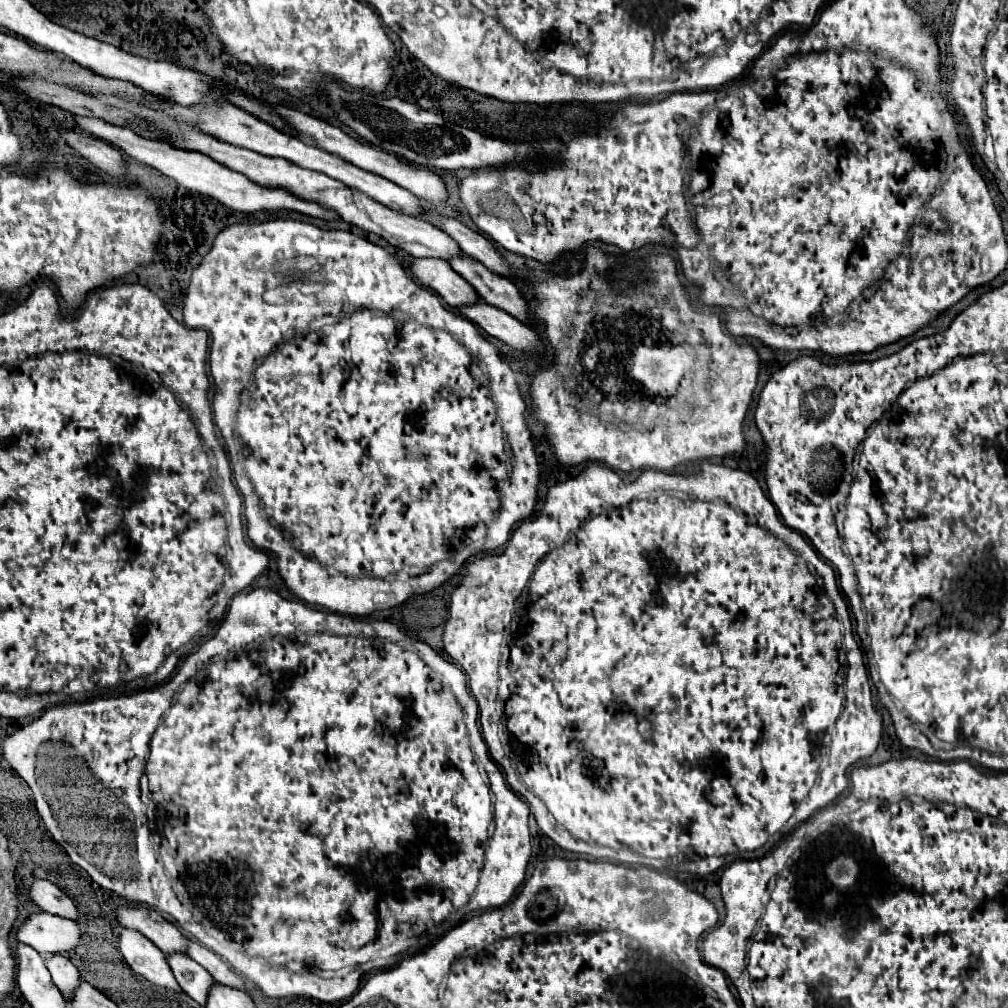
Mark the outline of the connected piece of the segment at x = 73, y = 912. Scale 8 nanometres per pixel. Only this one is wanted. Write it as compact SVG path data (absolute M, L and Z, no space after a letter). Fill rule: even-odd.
M47 880L33 882L31 898L35 900L37 906L41 906L49 914L57 914L57 916L69 918L73 922L77 922L77 918L79 918L79 912L77 912L77 906L73 904L73 900Z

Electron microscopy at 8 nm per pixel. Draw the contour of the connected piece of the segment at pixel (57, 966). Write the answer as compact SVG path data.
M55 954L55 956L49 956L45 960L45 966L49 968L51 978L53 978L55 986L61 990L63 998L69 1000L73 996L73 990L77 990L79 980L81 980L81 976L79 976L77 968L73 966L73 962L69 962L67 958Z

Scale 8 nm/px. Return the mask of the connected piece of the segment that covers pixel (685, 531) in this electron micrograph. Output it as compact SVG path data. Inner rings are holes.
M593 462L587 464L587 468L581 470L575 478L551 486L543 506L543 520L539 522L537 516L533 516L531 520L533 522L527 520L525 526L529 528L529 538L533 536L535 540L533 544L539 544L539 540L543 540L553 542L553 546L551 554L547 554L547 558L543 558L543 562L535 566L533 576L521 576L527 580L531 578L531 582L527 582L527 590L523 590L525 586L499 586L501 556L507 560L515 558L517 562L517 556L513 556L513 540L509 540L503 554L483 558L479 556L467 566L461 586L457 586L451 596L449 622L445 624L443 636L445 652L465 670L469 690L479 704L481 734L489 748L489 756L503 768L509 788L529 802L531 812L545 836L549 836L563 850L583 854L585 858L592 860L633 865L646 862L647 868L654 862L654 869L671 867L675 872L693 872L707 876L723 864L729 864L729 860L733 858L731 854L753 852L761 848L769 840L769 836L787 834L807 820L813 812L835 802L849 788L849 766L865 756L871 756L881 740L881 714L873 704L863 654L851 632L851 618L845 606L847 602L839 592L833 568L823 558L819 558L813 546L799 532L787 528L779 520L775 506L771 504L771 500L767 500L753 476L721 464L701 462L699 468L691 472L645 470L635 482L625 484L611 468ZM504 721L511 742L511 762L515 764L519 776L511 768L509 757L505 756L503 744L499 740L499 722ZM535 794L543 798L543 808L537 806Z

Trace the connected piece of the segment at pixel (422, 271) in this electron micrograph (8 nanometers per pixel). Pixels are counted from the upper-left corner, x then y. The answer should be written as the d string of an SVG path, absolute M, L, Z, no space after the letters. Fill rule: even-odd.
M417 258L413 260L411 270L423 286L435 290L451 308L475 304L479 300L475 288L471 288L469 282L449 266L449 262L441 262L437 258Z

